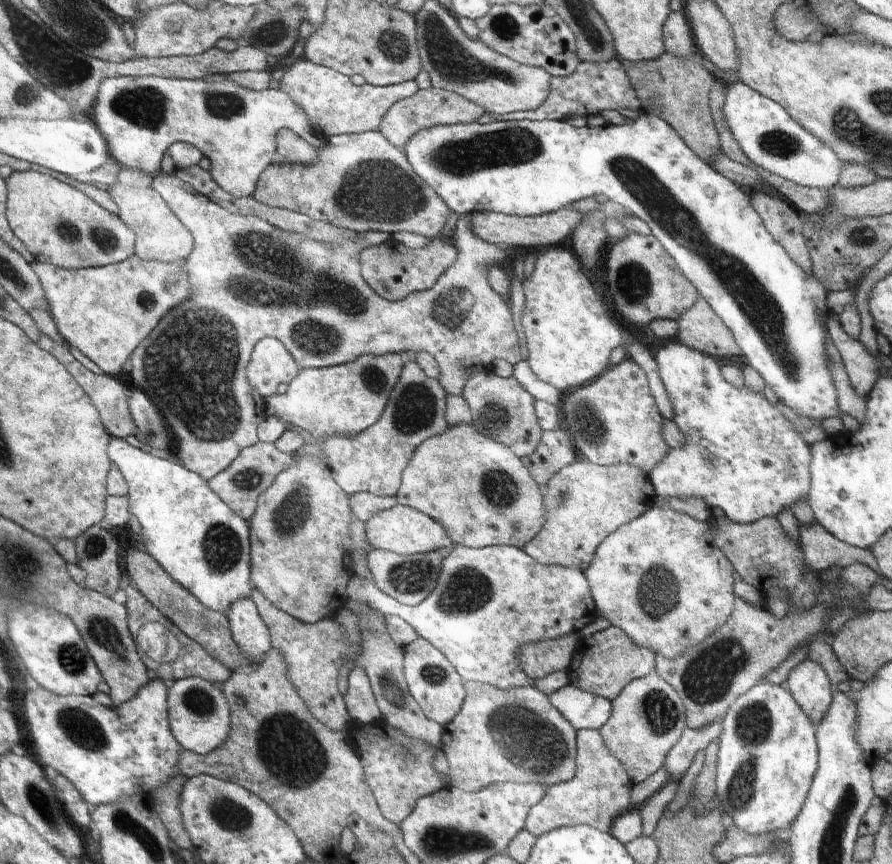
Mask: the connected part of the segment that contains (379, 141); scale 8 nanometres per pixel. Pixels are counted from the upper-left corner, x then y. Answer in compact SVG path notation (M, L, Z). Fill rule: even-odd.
M375 131L332 136L320 149L318 160L310 166L273 163L260 174L252 197L266 206L295 211L355 233L367 228L392 235L395 232L413 232L432 239L442 236L452 214L442 198L414 173L402 150L392 146L382 134Z

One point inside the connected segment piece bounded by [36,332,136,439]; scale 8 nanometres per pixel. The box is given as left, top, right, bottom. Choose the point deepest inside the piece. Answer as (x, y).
(107, 394)

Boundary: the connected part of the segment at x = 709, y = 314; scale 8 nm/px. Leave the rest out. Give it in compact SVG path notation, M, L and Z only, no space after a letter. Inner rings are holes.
M698 296L698 300L680 314L676 324L678 329L675 340L690 350L714 358L742 355L730 330L702 296Z

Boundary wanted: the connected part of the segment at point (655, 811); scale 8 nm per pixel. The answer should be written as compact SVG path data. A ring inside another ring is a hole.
M668 782L664 784L660 790L658 790L653 796L650 796L648 800L639 809L640 817L642 818L642 835L646 837L653 837L656 830L656 826L663 816L664 810L672 798L676 796L678 792L679 782Z

